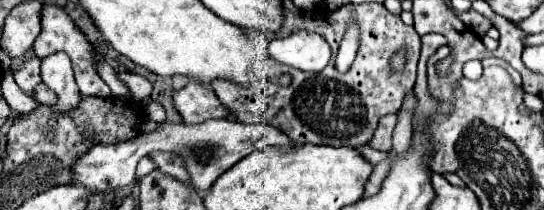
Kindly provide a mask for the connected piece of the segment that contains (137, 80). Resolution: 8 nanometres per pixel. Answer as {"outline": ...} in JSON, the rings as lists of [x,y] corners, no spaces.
{"outline":[[[124,72],[120,74],[120,80],[130,88],[134,100],[144,100],[152,94],[152,82],[146,80],[144,76],[140,74],[134,74],[134,72]]]}

